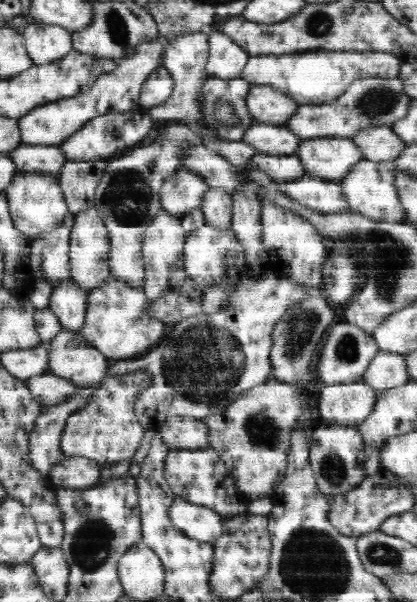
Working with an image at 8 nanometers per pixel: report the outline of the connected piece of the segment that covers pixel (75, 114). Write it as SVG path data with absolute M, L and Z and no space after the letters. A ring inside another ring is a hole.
M159 39L140 44L131 56L116 61L114 71L100 74L92 88L86 92L36 107L19 117L22 144L60 146L97 116L131 111L138 105L142 84L146 78L162 66L163 50L163 43Z

